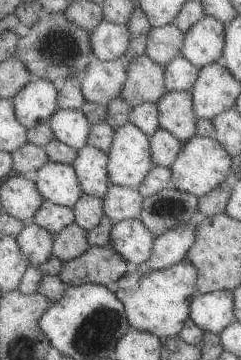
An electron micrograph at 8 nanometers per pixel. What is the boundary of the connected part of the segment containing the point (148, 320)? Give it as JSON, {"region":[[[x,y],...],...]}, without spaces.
{"region":[[[178,261],[155,271],[136,270],[123,274],[118,280],[115,297],[122,303],[126,322],[136,330],[152,333],[161,340],[177,335],[188,318],[189,302],[196,295],[196,269],[188,261]]]}

